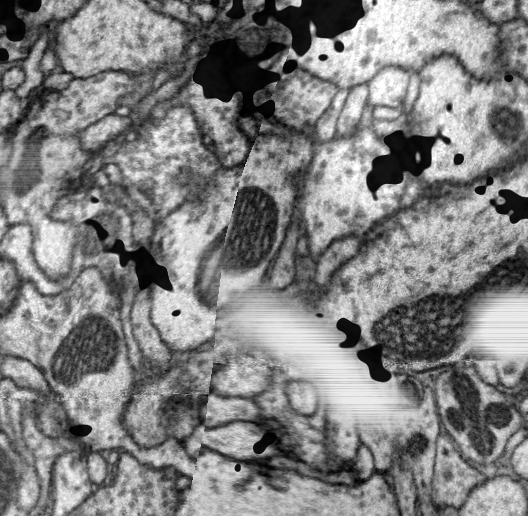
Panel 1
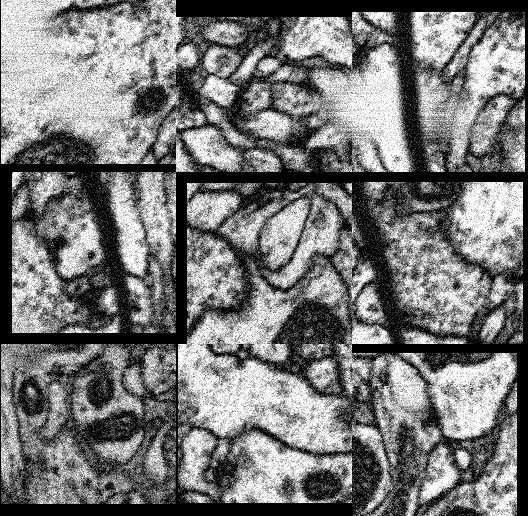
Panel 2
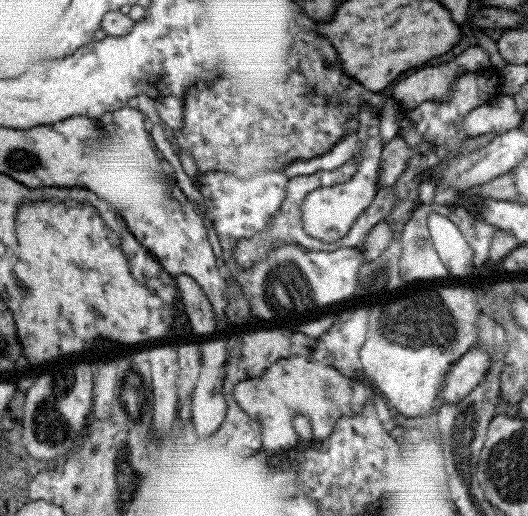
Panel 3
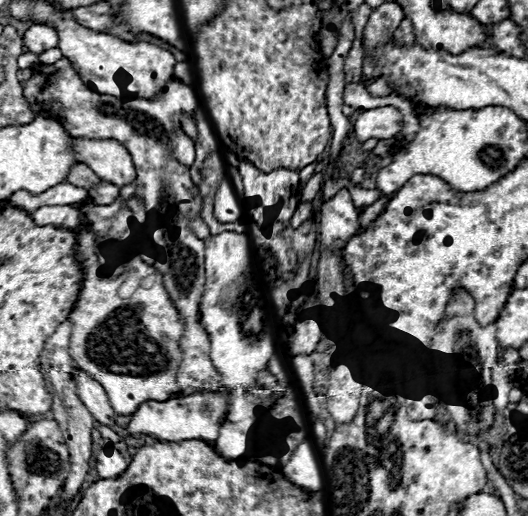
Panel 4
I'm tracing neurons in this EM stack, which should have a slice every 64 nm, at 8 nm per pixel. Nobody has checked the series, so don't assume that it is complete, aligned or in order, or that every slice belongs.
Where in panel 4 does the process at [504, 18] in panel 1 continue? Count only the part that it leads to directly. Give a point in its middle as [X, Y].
[507, 36]

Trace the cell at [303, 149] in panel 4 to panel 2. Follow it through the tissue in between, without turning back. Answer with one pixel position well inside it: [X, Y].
[419, 284]

